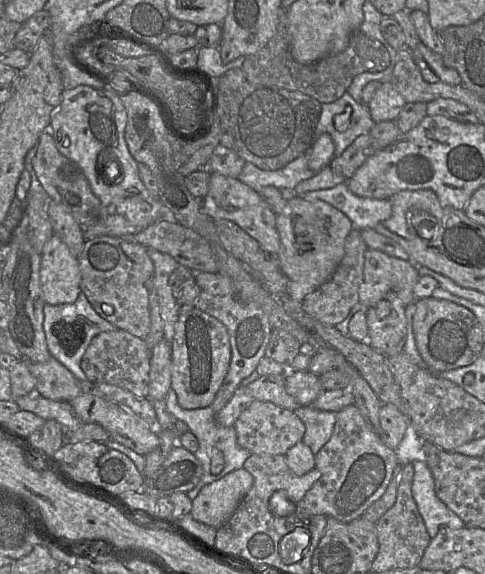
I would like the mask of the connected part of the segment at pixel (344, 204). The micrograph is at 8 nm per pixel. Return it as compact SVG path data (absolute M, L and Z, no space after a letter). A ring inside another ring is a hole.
M347 182L330 189L307 192L298 197L307 200L321 200L343 212L352 222L353 228L362 231L374 229L392 214L390 199L363 198L352 193Z

